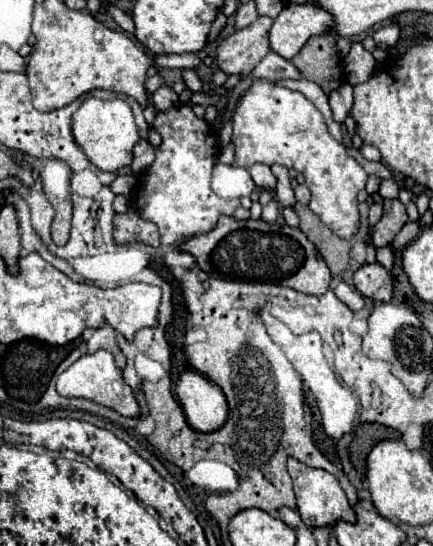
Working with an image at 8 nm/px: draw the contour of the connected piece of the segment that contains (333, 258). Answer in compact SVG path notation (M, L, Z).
M295 204L293 210L299 216L299 230L303 230L303 234L317 246L319 254L323 256L323 260L327 262L333 278L341 276L349 264L349 252L353 246L353 240L343 240L335 234L331 234L331 230L327 230L327 226L323 226L323 222L319 222L319 218L315 218L315 214L309 210L309 206L303 204Z

